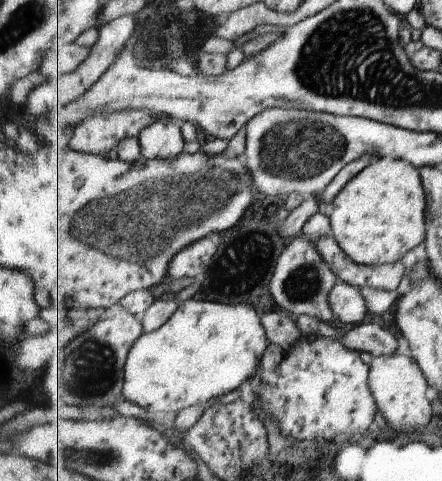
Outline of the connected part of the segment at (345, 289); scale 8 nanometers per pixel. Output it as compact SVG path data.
M339 281L330 295L334 317L345 324L359 325L367 318L367 304L357 286Z

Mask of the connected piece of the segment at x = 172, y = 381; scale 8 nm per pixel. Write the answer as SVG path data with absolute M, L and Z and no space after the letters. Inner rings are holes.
M231 288L231 304L213 302L211 300L186 300L181 302L173 317L157 332L143 334L134 346L134 350L126 364L126 382L123 393L126 401L134 403L145 411L181 412L189 406L201 404L219 398L237 390L243 381L248 379L246 386L254 376L253 370L260 367L261 358L269 344L265 328L259 324L259 313L249 302L233 302Z

